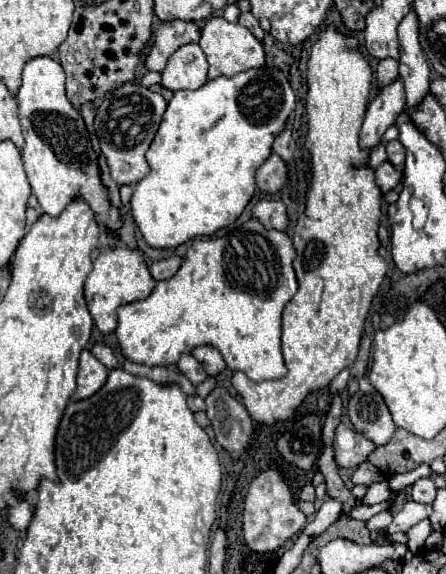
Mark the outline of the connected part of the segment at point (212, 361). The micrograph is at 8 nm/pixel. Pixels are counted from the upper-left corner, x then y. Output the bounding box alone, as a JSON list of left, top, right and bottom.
[191,346,225,376]

